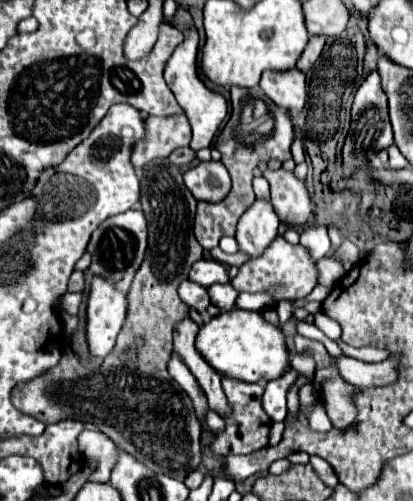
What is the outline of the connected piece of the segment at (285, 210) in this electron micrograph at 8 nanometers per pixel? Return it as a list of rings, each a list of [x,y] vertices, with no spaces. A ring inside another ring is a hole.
[[[285,168],[279,170],[263,170],[263,178],[271,186],[271,202],[281,222],[291,226],[303,226],[311,218],[311,202],[309,192],[303,180]]]

